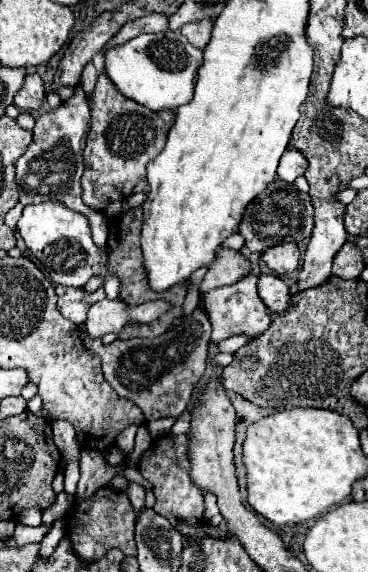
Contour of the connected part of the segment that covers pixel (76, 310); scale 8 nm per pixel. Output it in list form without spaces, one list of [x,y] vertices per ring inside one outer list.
[[[56,285],[56,293],[58,293],[60,313],[66,319],[72,319],[76,325],[86,321],[86,313],[88,313],[90,305],[106,298],[103,288],[99,288],[94,293],[88,293],[84,289],[72,289],[72,287],[64,287],[64,285]]]

